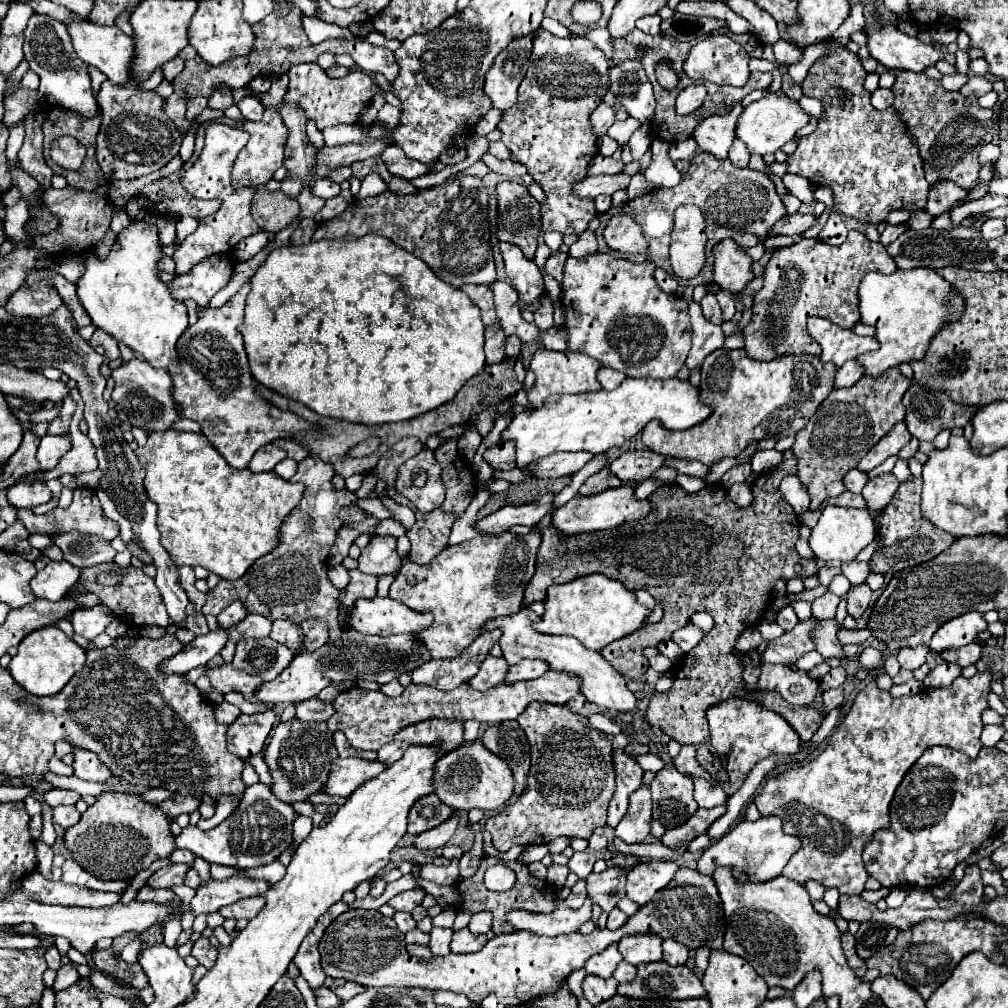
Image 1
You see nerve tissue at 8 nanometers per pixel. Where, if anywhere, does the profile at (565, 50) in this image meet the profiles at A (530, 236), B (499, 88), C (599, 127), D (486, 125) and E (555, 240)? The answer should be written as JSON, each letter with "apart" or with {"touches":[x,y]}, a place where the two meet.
{"A":{"touches":[540,218]},"B":{"touches":[524,76]},"C":{"touches":[589,121]},"D":{"touches":[500,120]},"E":{"touches":[553,230]}}

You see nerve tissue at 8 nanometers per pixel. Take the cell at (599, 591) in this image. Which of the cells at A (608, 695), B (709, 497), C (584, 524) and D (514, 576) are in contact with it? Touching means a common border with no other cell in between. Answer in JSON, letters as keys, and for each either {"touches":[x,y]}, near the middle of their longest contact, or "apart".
{"A":{"touches":[562,635]},"B":{"touches":[590,574]},"C":"apart","D":"apart"}

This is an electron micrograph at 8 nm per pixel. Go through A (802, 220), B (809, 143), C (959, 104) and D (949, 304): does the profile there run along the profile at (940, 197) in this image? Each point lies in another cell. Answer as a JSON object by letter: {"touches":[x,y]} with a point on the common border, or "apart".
{"A":"apart","B":{"touches":[926,196]},"C":{"touches":[953,182]},"D":"apart"}

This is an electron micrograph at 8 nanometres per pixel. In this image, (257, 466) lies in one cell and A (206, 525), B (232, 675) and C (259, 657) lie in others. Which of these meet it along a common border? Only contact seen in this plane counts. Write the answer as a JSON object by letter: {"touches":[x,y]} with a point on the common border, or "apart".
{"A":{"touches":[259,472]},"B":"apart","C":"apart"}

